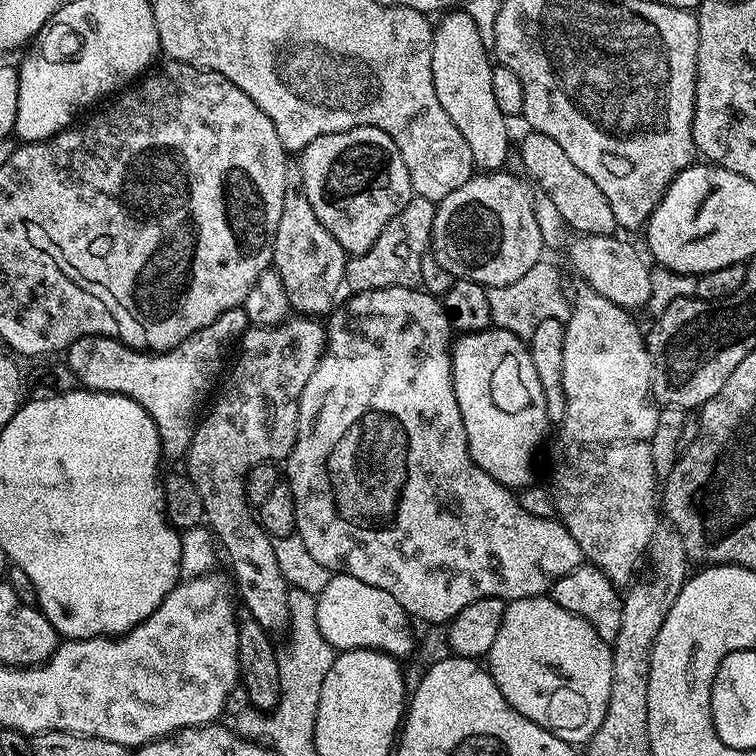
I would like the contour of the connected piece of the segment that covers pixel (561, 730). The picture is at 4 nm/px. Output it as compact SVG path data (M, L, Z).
M551 595L514 600L505 607L502 626L498 628L494 646L490 646L486 657L486 667L498 690L502 690L502 698L506 698L511 708L568 744L587 745L598 726L602 726L602 718L606 718L612 685L612 649L609 641L598 638L590 622L558 606Z

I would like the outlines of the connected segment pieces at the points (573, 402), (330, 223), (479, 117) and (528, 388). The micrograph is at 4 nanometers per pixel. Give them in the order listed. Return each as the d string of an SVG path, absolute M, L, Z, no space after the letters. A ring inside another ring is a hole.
M580 286L573 296L571 293L562 350L566 414L558 426L560 441L552 452L550 483L556 515L566 530L570 530L570 538L578 542L581 557L600 568L617 586L627 585L633 579L655 536L658 521L658 477L651 445L654 426L658 426L658 408L650 402L652 360L645 333L640 333L632 316L629 309L619 308L587 286Z
M358 126L354 130L314 138L314 142L299 153L298 160L306 198L310 198L314 214L318 214L318 222L322 222L345 253L352 256L361 256L370 250L374 238L386 230L386 222L414 195L410 170L406 170L406 162L402 162L394 138L374 126Z
M466 10L449 11L439 20L440 25L437 23L432 33L434 94L438 94L442 110L450 114L450 122L454 122L462 138L466 138L473 165L484 174L501 171L508 160L510 120L498 110L498 102L494 102L494 85L490 82L494 60L486 47L485 33Z
M495 326L481 332L463 333L452 346L452 385L454 386L454 394L458 398L458 410L462 414L462 426L466 426L468 452L474 458L476 465L482 470L486 470L486 474L490 474L490 478L494 478L499 484L505 484L513 490L527 488L534 480L534 476L532 476L532 455L535 454L536 447L539 446L540 439L544 436L544 431L549 431L550 428L546 418L546 398L542 394L542 382L538 382L538 370L534 370L534 362L530 353L528 353L527 343L521 337L515 336L513 332Z

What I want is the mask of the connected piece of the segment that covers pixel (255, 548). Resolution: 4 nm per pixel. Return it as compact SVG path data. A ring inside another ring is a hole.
M292 314L281 324L269 328L249 326L238 341L240 353L236 356L236 365L233 366L220 397L216 401L211 401L212 409L210 404L197 423L196 433L186 453L186 473L201 495L203 519L207 527L211 528L223 555L225 552L232 563L232 576L240 587L239 603L244 603L248 607L247 615L256 620L258 626L262 626L269 634L277 634L276 632L282 630L284 632L289 627L287 596L290 585L278 566L272 537L260 525L253 505L249 504L246 498L244 483L248 471L254 466L287 461L289 454L292 453L298 430L298 402L302 398L302 386L306 386L310 374L314 374L314 366L318 366L325 343L325 325L311 316Z

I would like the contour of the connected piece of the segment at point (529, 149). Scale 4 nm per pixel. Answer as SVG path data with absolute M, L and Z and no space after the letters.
M525 131L524 141L520 144L520 160L526 171L532 175L535 187L544 192L558 206L558 214L562 214L565 225L573 228L573 233L582 236L610 236L617 231L614 214L610 211L610 202L606 202L606 194L594 186L594 181L586 178L570 157L562 151L562 146L554 142L554 138L546 138L546 134Z

